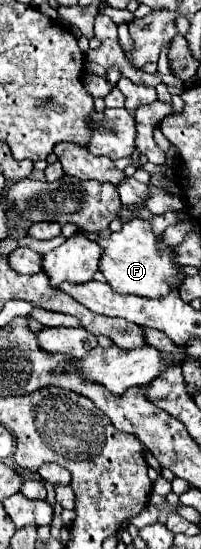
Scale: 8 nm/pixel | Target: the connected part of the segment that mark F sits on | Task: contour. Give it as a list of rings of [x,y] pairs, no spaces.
[[[133,218],[123,224],[119,232],[113,232],[107,238],[97,240],[103,246],[103,256],[99,262],[99,270],[111,288],[119,294],[137,294],[147,298],[163,298],[173,286],[167,282],[169,278],[185,278],[183,266],[177,262],[175,250],[163,242],[161,234],[153,232],[149,220]]]

